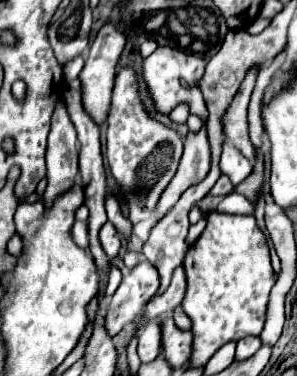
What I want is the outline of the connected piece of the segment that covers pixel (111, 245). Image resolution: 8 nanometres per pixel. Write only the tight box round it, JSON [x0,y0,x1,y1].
[100,222,122,259]

